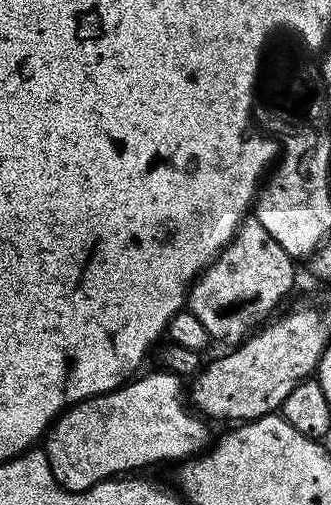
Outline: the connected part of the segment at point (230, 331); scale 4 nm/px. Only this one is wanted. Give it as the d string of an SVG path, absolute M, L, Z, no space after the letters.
M249 215L237 227L232 242L192 282L186 298L186 307L202 322L202 327L206 327L213 342L221 341L224 347L234 347L277 312L275 309L283 303L284 296L296 285L296 265L293 257L282 251L278 239L274 239L274 235L270 235L270 231L266 231L266 227L262 227L262 223L258 223L254 215Z

